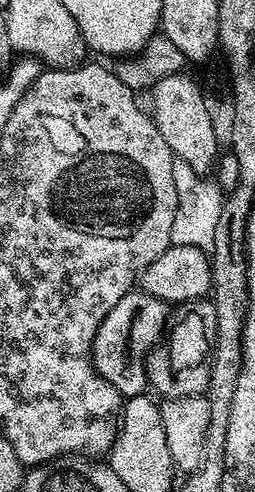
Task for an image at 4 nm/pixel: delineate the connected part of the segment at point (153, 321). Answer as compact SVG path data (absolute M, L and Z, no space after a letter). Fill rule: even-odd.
M133 289L122 297L122 301L118 301L118 305L114 305L114 309L110 309L96 331L96 340L92 343L92 363L96 372L114 389L118 389L121 396L145 394L149 386L145 363L152 348L161 342L165 334L168 311L169 304L163 303L158 297L146 294L143 289Z

